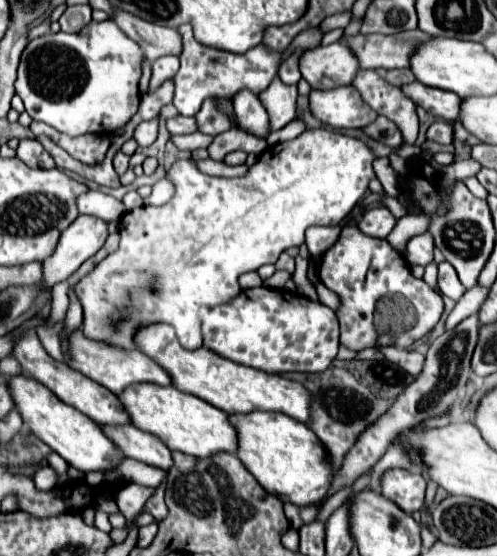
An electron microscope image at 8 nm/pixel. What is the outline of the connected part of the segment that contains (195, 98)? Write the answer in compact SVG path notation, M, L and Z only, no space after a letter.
M180 25L178 33L182 37L182 53L180 53L180 69L174 75L172 103L180 115L196 115L206 97L230 99L240 89L250 89L256 95L260 95L272 83L272 79L278 73L278 67L284 61L282 51L274 51L264 45L258 45L242 55L214 49L214 47L206 47L194 39L190 25Z

